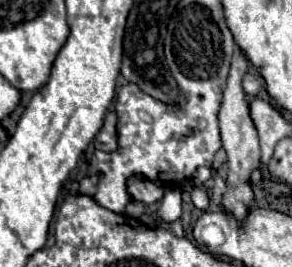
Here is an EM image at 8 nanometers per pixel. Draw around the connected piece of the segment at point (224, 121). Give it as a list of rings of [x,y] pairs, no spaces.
[[[235,48],[233,54],[233,62],[231,62],[231,72],[227,78],[227,88],[225,88],[225,96],[221,102],[221,110],[219,110],[219,126],[221,126],[221,140],[223,140],[223,148],[227,152],[227,166],[229,166],[229,176],[227,176],[227,192],[223,196],[223,206],[227,212],[231,212],[237,218],[245,218],[245,212],[253,206],[253,190],[249,186],[249,174],[261,166],[259,158],[259,140],[257,140],[257,130],[255,124],[251,120],[249,114],[249,102],[245,98],[241,80],[245,76],[249,68],[249,60],[245,56],[245,52],[241,48]]]

